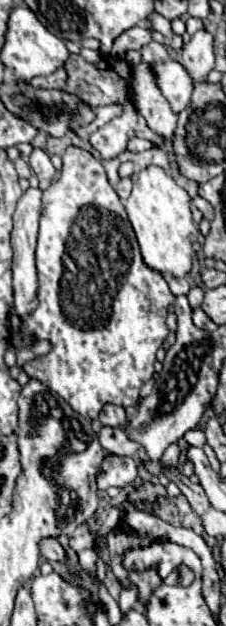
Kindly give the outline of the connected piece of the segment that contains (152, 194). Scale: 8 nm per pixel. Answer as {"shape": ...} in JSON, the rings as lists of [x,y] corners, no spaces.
{"shape":[[[149,166],[131,176],[133,190],[125,200],[125,210],[129,214],[129,222],[135,230],[139,250],[143,262],[161,274],[171,274],[175,278],[183,278],[189,274],[193,264],[193,248],[191,244],[197,240],[199,230],[191,218],[191,198],[189,194],[169,176],[163,168]]]}

